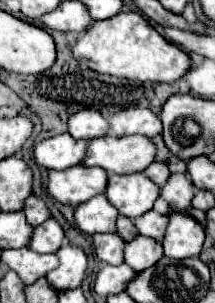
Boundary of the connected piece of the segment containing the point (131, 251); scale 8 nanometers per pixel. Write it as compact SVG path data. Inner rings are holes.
M136 236L132 242L128 242L124 246L124 262L134 272L142 272L142 270L154 266L162 256L164 256L162 244L154 242L152 238L146 238L146 236Z

